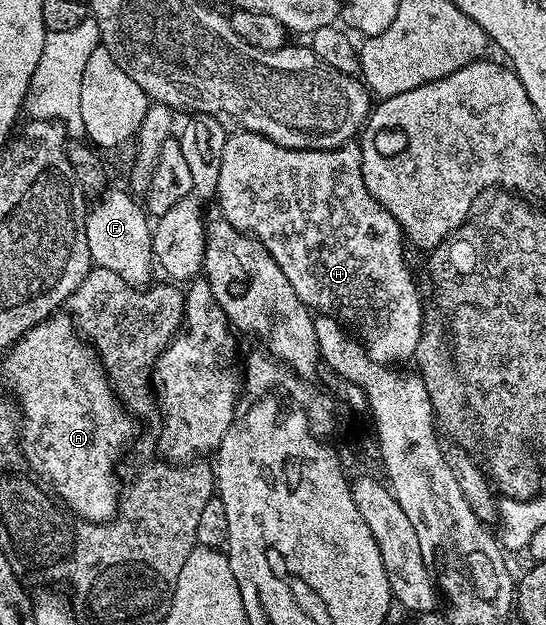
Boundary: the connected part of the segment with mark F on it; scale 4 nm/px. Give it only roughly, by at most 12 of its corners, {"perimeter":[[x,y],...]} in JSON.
{"perimeter":[[123,189],[87,209],[89,255],[152,284],[152,222]]}

